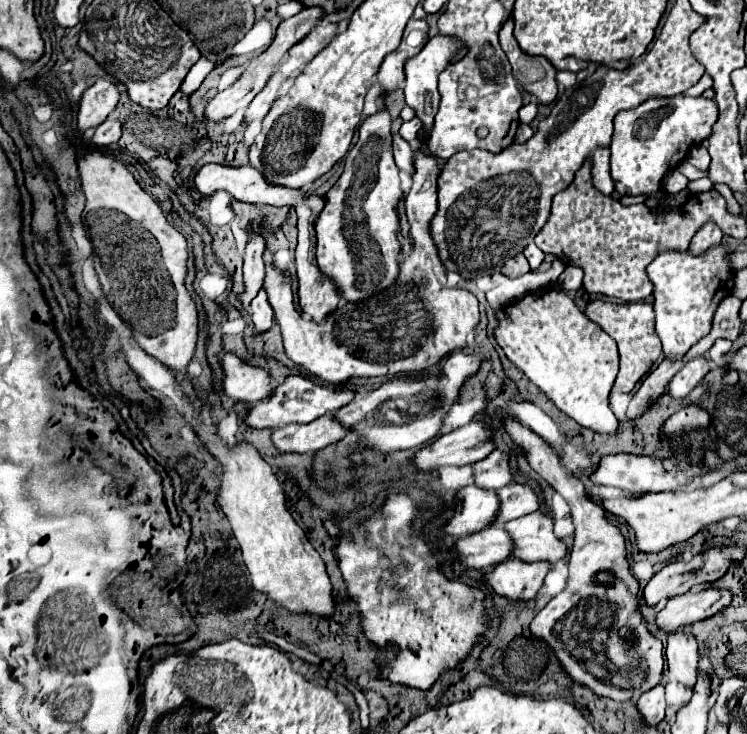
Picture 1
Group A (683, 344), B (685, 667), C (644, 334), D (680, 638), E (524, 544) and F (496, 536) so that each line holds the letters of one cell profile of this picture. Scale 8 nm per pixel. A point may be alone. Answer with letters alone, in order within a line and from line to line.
A
B D
C
E
F

